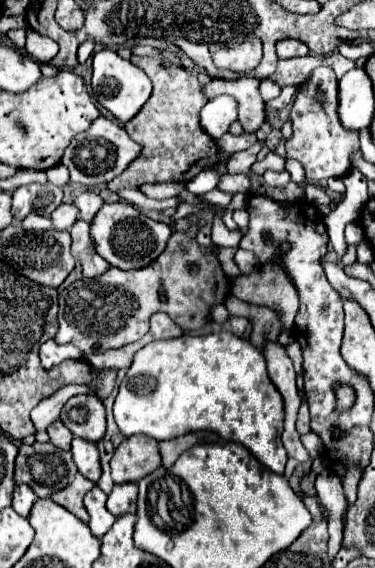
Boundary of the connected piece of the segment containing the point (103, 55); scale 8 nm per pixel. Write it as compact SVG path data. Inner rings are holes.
M105 48L93 54L93 92L99 104L125 124L143 108L143 104L151 96L151 80L141 68L137 68L129 60L123 60L115 50Z

